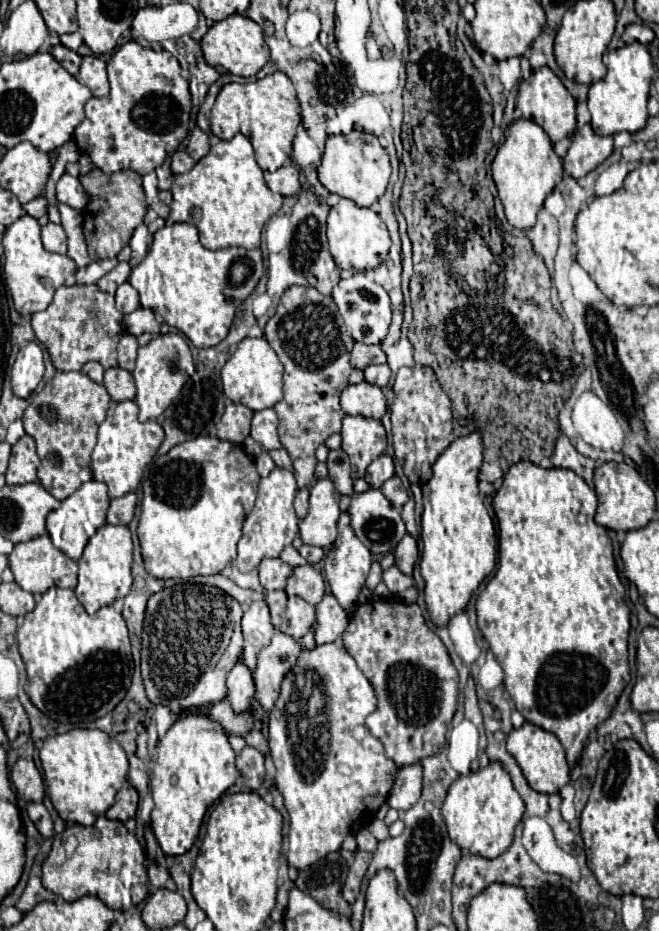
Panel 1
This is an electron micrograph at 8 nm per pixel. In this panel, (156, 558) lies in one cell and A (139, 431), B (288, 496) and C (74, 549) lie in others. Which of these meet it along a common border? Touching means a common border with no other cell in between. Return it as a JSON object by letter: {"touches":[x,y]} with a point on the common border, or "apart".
{"A":{"touches":[146,468]},"B":{"touches":[245,519]},"C":"apart"}

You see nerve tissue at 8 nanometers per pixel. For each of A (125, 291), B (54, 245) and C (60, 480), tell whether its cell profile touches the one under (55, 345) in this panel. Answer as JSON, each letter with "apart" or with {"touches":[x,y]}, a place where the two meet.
{"A":{"touches":[116,306]},"B":"apart","C":{"touches":[69,370]}}

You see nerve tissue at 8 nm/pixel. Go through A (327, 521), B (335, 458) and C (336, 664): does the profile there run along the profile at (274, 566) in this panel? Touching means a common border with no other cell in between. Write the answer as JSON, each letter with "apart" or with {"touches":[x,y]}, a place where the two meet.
{"A":"apart","B":"apart","C":"apart"}

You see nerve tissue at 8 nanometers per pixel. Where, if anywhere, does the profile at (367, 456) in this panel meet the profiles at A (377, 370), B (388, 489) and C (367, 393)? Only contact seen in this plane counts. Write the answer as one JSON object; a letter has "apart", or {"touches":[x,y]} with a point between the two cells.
{"A":"apart","B":"apart","C":{"touches":[363,415]}}

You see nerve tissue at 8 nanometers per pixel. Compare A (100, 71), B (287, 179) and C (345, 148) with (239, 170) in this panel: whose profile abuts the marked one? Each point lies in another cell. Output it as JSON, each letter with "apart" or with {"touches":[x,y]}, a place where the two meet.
{"A":"apart","B":{"touches":[272,191]},"C":"apart"}

